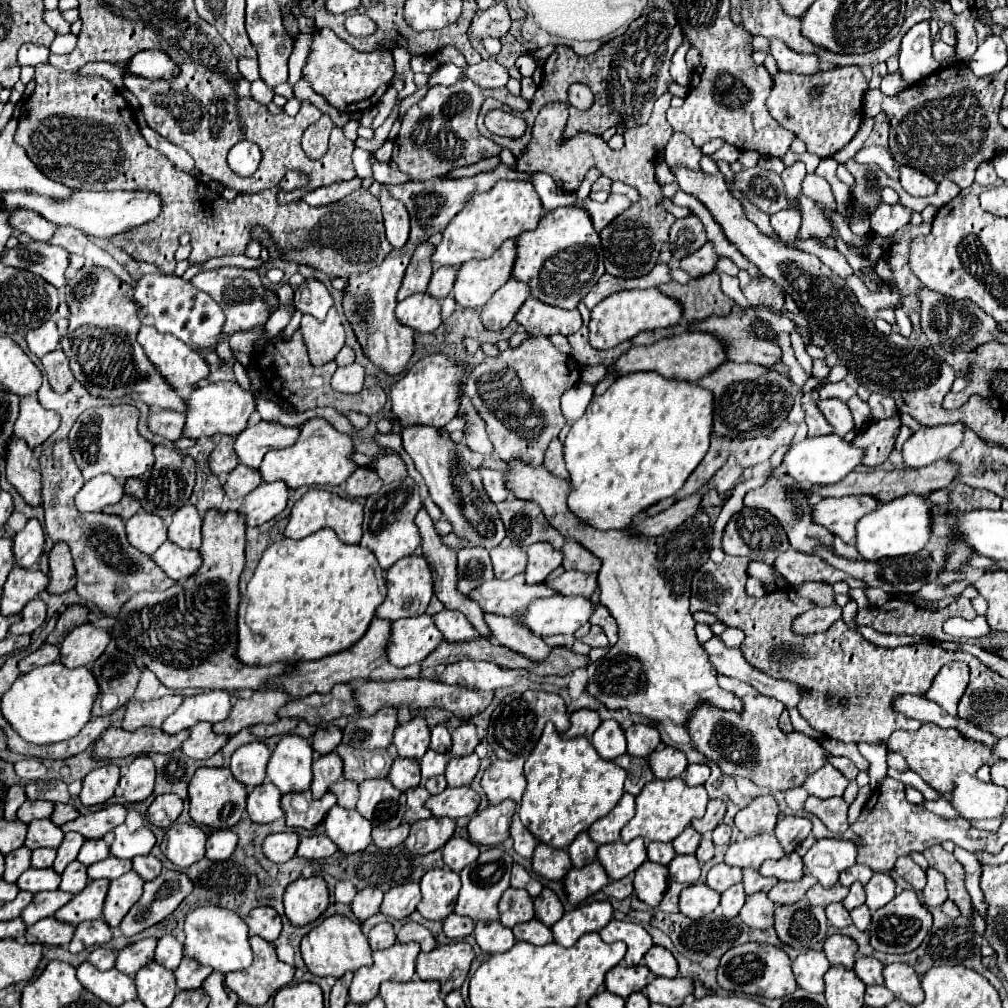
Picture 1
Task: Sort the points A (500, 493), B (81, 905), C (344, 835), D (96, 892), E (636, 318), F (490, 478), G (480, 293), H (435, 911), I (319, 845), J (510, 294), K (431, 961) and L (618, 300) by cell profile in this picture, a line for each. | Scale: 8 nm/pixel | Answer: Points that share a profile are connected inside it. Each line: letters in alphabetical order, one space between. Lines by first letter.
A F
B D
C
E L
G
H
I
J
K

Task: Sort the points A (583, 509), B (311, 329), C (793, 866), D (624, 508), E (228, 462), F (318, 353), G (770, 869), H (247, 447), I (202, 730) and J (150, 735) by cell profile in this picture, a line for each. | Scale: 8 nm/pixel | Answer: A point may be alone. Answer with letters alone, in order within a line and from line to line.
A D
B F
C G
E
H
I
J

